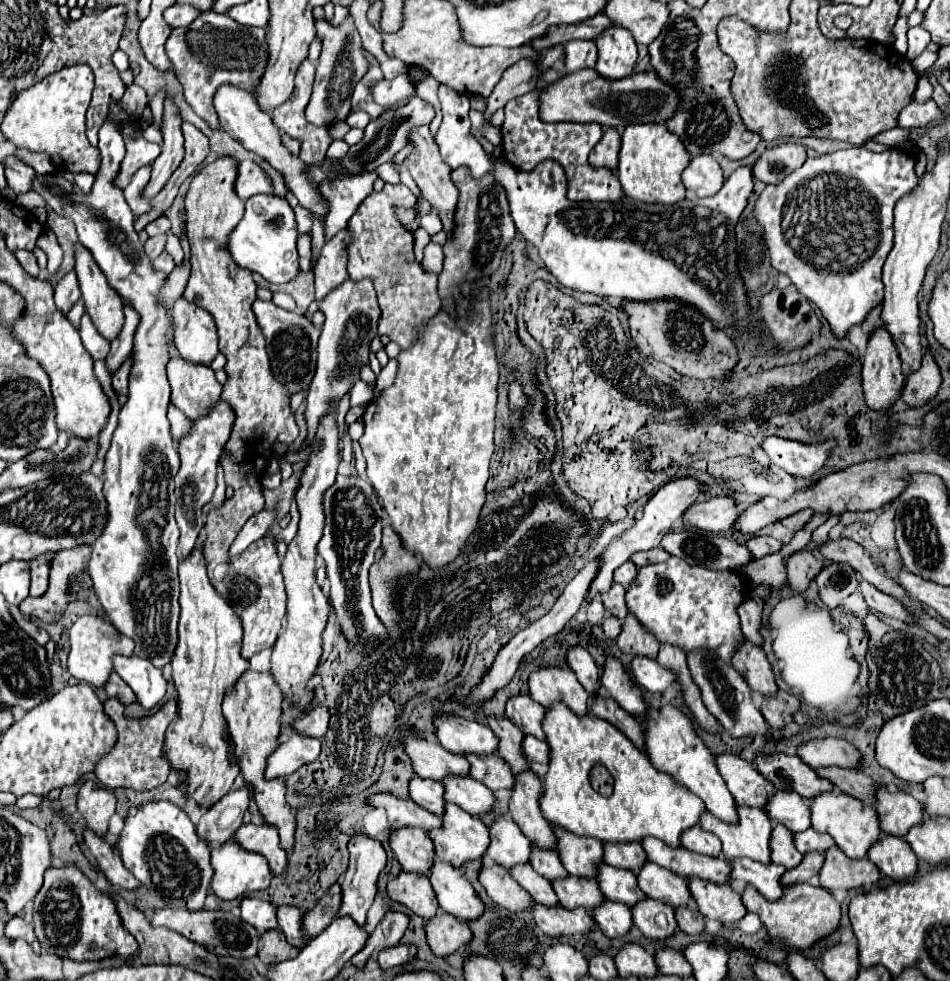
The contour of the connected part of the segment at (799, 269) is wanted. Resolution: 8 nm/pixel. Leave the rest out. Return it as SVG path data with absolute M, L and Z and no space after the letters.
M866 147L842 149L830 155L808 157L806 163L788 175L780 185L768 185L756 201L756 219L764 227L772 267L788 275L796 289L814 303L838 339L844 339L854 325L882 303L882 265L894 241L894 205L918 183L914 157L906 151L874 153Z

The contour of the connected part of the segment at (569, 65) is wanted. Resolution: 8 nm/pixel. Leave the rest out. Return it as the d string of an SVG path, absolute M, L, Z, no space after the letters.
M570 41L570 43L566 43L564 53L566 53L566 69L568 71L594 67L596 59L598 59L594 41Z

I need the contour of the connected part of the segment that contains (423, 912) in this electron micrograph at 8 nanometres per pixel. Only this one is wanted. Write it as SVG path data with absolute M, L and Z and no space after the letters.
M400 871L394 879L388 881L386 891L392 901L406 905L410 911L414 911L426 921L432 919L434 913L438 911L438 901L426 875Z

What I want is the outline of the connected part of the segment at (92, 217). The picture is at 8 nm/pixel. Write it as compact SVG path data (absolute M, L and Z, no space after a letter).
M106 119L106 123L100 129L100 143L98 149L102 153L102 165L96 175L96 183L86 195L86 203L82 203L82 209L74 209L74 223L78 229L80 243L94 255L98 267L108 279L108 285L116 289L116 293L122 297L126 305L130 305L140 315L140 325L134 333L134 349L132 349L132 371L128 377L128 401L122 405L118 415L118 425L112 437L112 445L106 453L106 465L104 465L104 497L108 501L108 523L104 527L104 533L96 539L92 547L92 557L88 563L88 573L94 581L94 591L108 615L108 621L126 637L130 637L136 643L136 657L148 659L154 663L154 667L162 669L170 663L174 655L174 647L178 643L178 617L180 617L180 605L178 605L178 525L174 521L174 475L180 467L180 457L176 453L172 435L170 435L170 423L166 419L166 409L170 403L170 385L166 379L166 363L170 359L170 317L168 309L158 301L160 289L166 285L168 275L164 271L156 271L152 265L152 259L146 257L144 245L138 239L138 233L134 231L134 215L124 199L122 189L114 187L114 179L118 175L120 163L124 159L126 147L122 133L114 125L114 121Z

